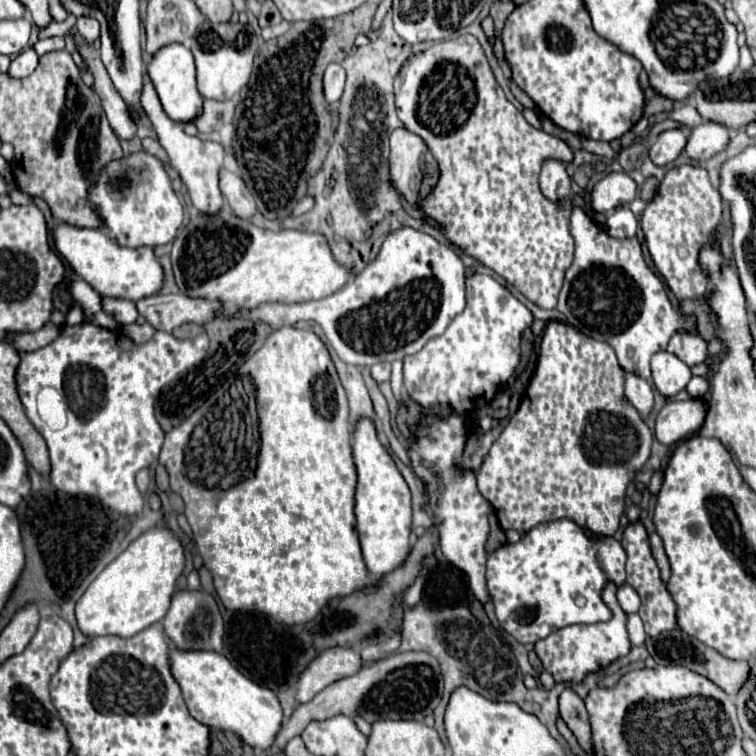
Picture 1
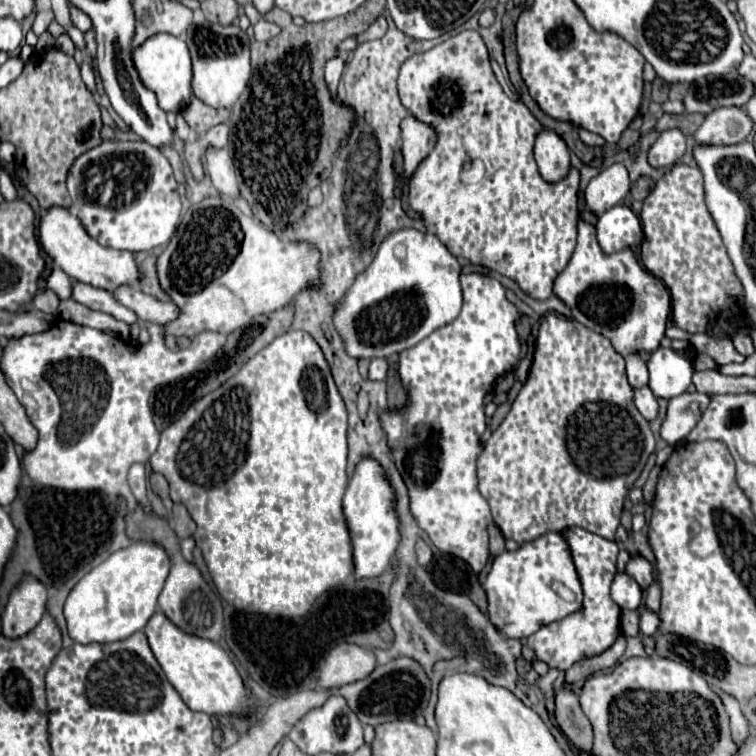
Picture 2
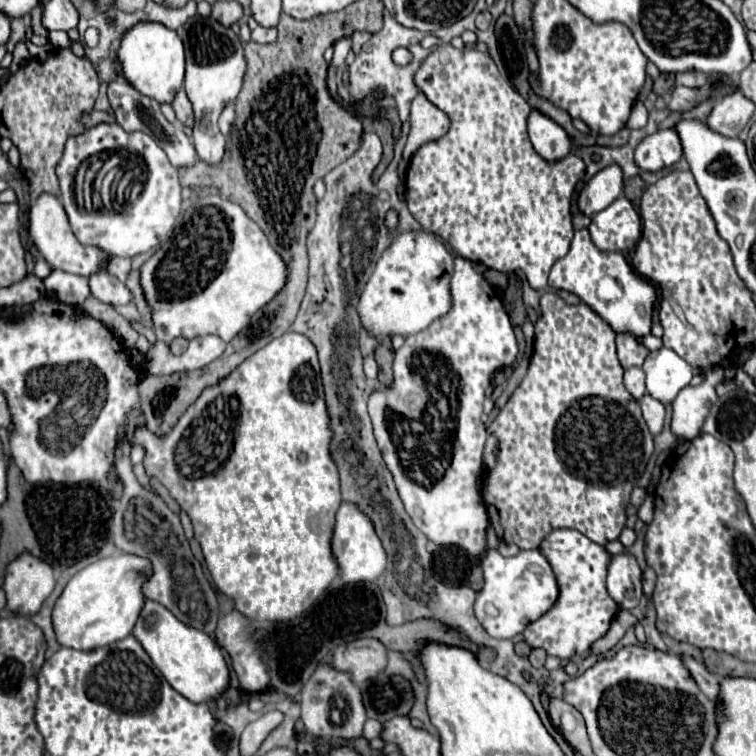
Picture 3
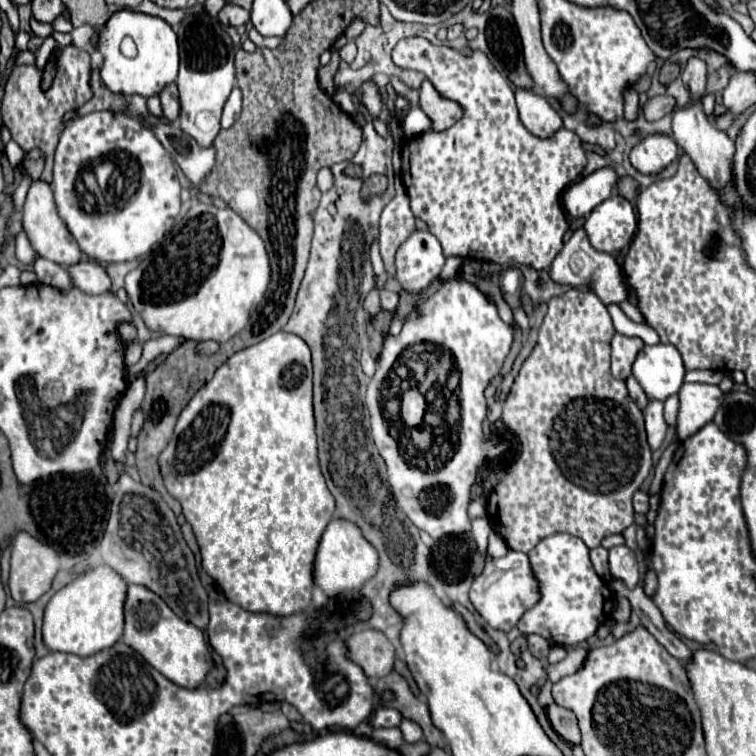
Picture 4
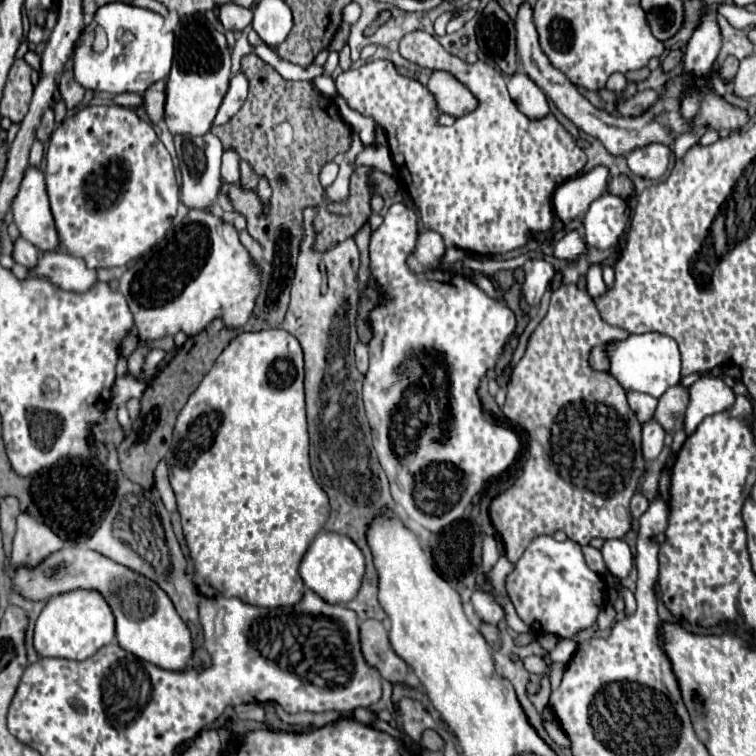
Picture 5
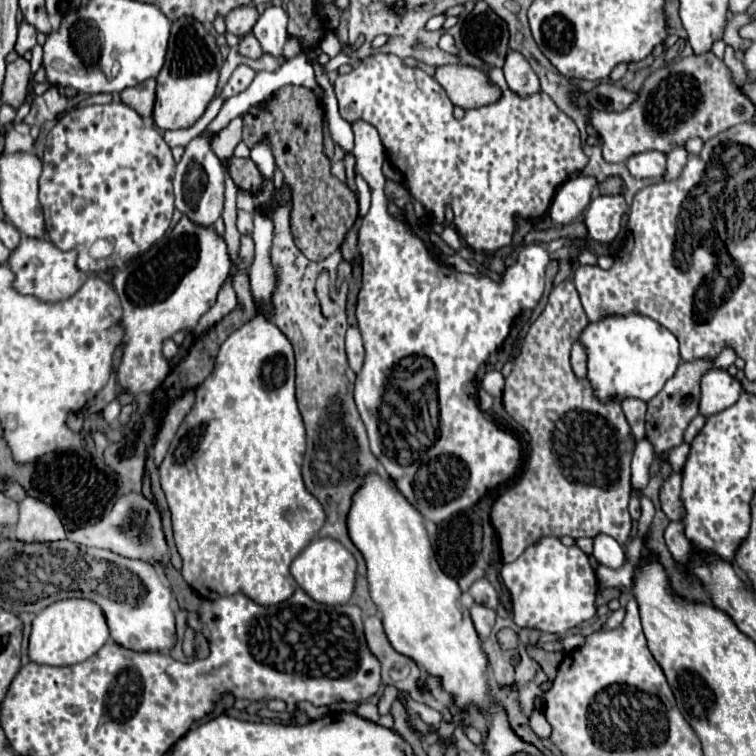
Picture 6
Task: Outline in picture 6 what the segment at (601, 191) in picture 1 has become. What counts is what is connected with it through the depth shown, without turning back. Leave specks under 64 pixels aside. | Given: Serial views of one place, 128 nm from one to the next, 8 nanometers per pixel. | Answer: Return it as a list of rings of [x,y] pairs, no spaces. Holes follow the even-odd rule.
[[[576,176],[566,180],[550,206],[550,216],[556,224],[570,224],[572,220],[576,220],[582,210],[588,206],[588,202],[592,200],[592,192],[596,188],[596,180],[590,176]]]

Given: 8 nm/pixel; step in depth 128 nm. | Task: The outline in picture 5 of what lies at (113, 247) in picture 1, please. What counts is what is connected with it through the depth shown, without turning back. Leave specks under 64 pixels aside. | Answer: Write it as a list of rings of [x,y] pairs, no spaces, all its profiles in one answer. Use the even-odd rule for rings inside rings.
[[[26,168],[16,200],[12,200],[10,204],[10,210],[20,230],[20,236],[32,242],[40,252],[52,252],[60,248],[58,232],[48,204],[44,174],[40,168]]]

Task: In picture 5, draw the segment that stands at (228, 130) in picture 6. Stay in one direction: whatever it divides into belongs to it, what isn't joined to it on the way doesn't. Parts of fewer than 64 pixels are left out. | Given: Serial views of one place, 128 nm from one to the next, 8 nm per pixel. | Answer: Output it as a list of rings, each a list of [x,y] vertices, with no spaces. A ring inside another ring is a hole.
[[[226,148],[222,154],[222,178],[226,184],[236,184],[238,182],[238,162],[240,156],[236,154],[236,150]]]

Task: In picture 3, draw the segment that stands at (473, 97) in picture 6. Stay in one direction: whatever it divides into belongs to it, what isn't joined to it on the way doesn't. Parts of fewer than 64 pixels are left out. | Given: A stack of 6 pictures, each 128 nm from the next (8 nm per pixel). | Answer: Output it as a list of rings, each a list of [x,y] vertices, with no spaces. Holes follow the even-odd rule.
[[[418,92],[414,102],[412,102],[410,124],[412,124],[412,130],[408,134],[408,142],[406,142],[404,152],[402,152],[404,160],[410,160],[422,144],[444,136],[450,128],[448,116],[444,112],[440,112],[440,108],[436,108],[424,96],[424,92]]]

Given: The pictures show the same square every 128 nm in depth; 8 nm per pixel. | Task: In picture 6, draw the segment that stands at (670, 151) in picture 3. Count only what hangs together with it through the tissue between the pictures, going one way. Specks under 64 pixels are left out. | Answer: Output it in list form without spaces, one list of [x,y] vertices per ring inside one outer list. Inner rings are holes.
[[[642,152],[634,154],[626,162],[634,178],[662,178],[666,170],[666,156],[662,152]]]

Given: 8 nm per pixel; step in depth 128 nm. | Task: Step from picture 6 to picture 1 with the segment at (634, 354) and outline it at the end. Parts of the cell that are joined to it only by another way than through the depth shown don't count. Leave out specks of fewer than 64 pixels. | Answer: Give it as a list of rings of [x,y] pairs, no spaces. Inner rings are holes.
[[[656,352],[652,356],[652,382],[662,396],[676,396],[690,382],[690,368],[670,352]]]

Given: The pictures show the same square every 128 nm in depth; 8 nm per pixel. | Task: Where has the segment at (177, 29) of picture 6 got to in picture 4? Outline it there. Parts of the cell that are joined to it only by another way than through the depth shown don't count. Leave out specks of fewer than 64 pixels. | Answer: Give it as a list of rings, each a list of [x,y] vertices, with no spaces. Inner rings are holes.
[[[190,14],[180,22],[178,46],[180,46],[180,70],[178,70],[178,94],[180,94],[180,128],[188,132],[202,148],[214,144],[220,132],[222,106],[228,100],[234,86],[234,46],[228,32],[214,30],[218,22],[212,22],[208,14]]]

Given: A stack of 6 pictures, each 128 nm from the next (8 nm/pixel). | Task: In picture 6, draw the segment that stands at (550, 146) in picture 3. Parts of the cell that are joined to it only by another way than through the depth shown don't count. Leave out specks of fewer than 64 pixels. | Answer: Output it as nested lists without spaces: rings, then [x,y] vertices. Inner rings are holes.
[[[518,50],[508,52],[502,70],[504,70],[504,78],[506,78],[508,88],[512,92],[516,92],[518,96],[530,96],[540,90],[538,76],[534,74],[528,60]]]

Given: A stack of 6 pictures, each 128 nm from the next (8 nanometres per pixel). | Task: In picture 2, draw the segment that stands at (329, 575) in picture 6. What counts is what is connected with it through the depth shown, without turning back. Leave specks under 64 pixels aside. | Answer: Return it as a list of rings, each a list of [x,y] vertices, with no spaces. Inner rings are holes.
[[[362,460],[348,484],[348,490],[342,500],[342,512],[348,524],[350,542],[352,542],[352,562],[354,578],[376,578],[388,566],[400,542],[398,516],[394,512],[394,490],[384,474],[384,468],[376,460]]]

